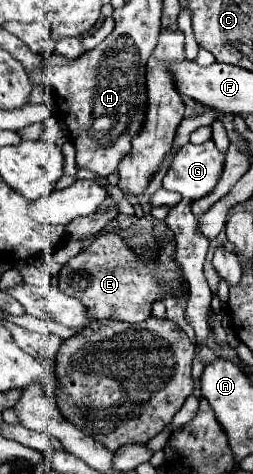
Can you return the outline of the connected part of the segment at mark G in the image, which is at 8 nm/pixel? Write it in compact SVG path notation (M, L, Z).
M210 139L202 145L184 145L162 179L162 187L180 193L184 199L202 199L210 195L222 177L226 155Z

